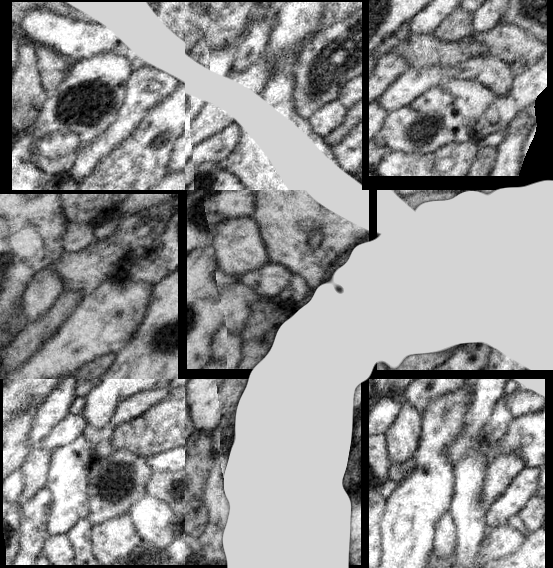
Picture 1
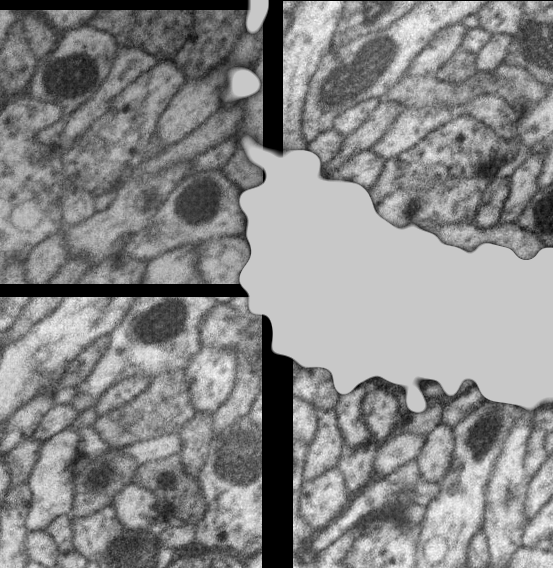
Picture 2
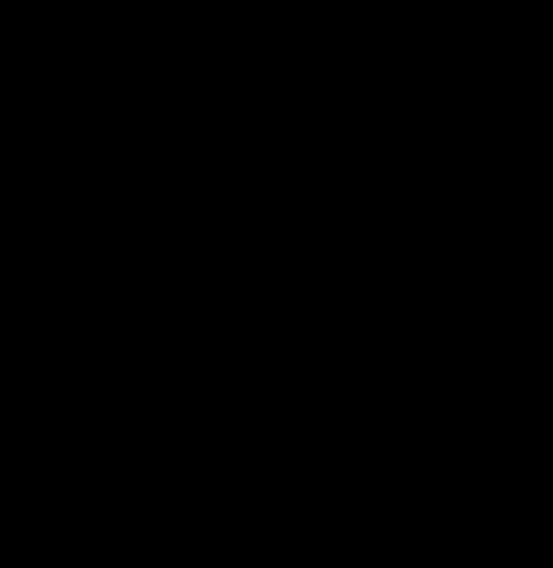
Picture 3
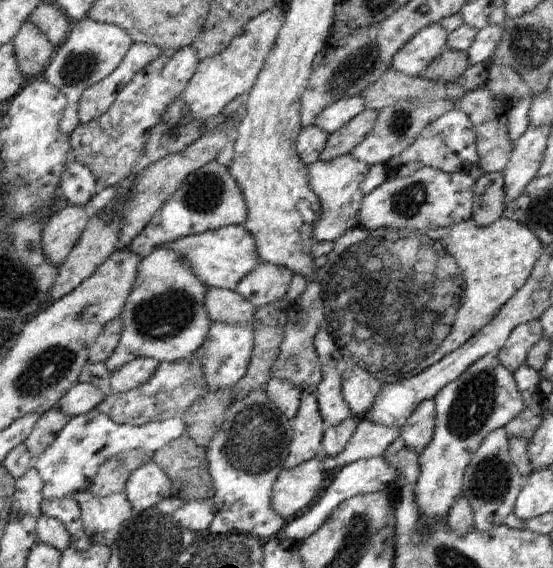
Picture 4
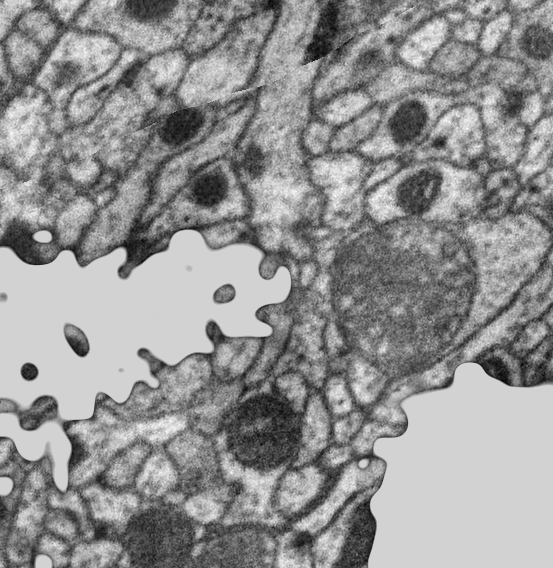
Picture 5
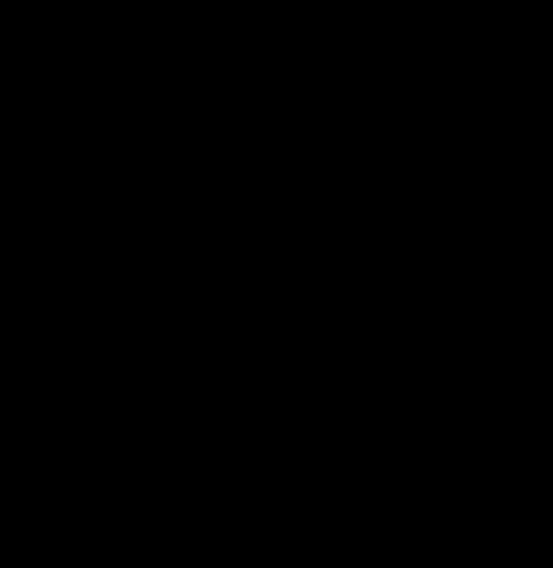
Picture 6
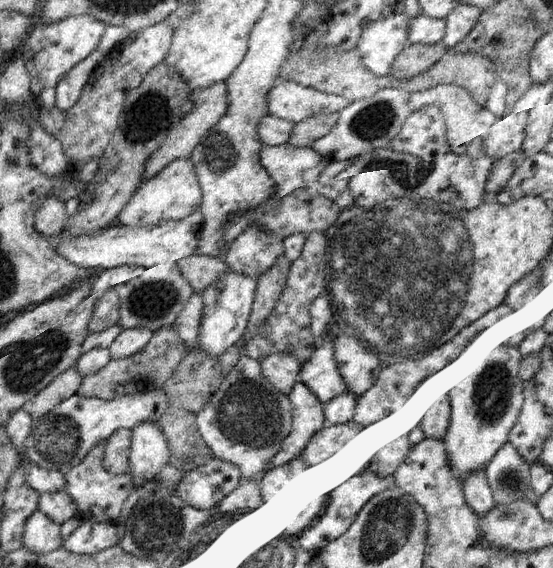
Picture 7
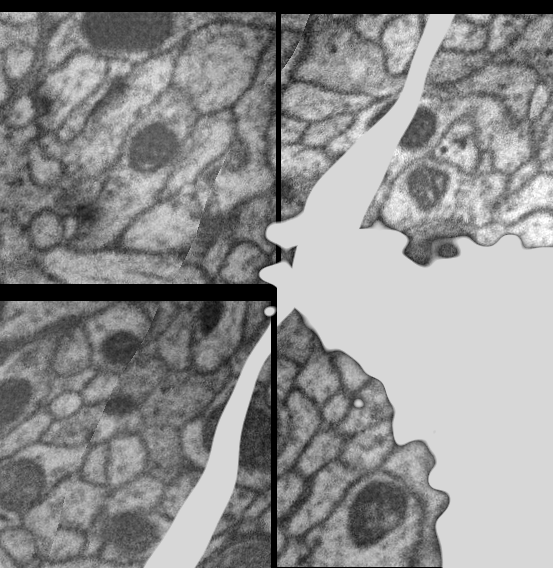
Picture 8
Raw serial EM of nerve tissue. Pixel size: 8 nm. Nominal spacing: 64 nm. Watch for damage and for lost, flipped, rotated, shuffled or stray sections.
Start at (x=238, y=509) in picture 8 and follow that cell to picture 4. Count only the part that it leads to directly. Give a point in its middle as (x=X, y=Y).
(x=195, y=515)

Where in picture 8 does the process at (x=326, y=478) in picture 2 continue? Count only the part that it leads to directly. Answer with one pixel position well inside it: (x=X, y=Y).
(x=281, y=496)

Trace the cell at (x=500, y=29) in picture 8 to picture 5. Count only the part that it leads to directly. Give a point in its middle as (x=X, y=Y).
(x=492, y=35)

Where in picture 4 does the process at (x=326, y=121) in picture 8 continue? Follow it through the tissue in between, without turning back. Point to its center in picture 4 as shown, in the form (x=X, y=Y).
(x=339, y=144)

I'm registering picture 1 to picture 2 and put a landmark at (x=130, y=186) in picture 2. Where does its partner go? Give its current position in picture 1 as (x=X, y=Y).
(x=127, y=212)

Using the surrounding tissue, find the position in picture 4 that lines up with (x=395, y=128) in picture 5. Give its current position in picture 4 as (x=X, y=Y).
(x=385, y=133)

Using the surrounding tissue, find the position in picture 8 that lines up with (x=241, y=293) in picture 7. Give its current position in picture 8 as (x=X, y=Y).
(x=232, y=316)

